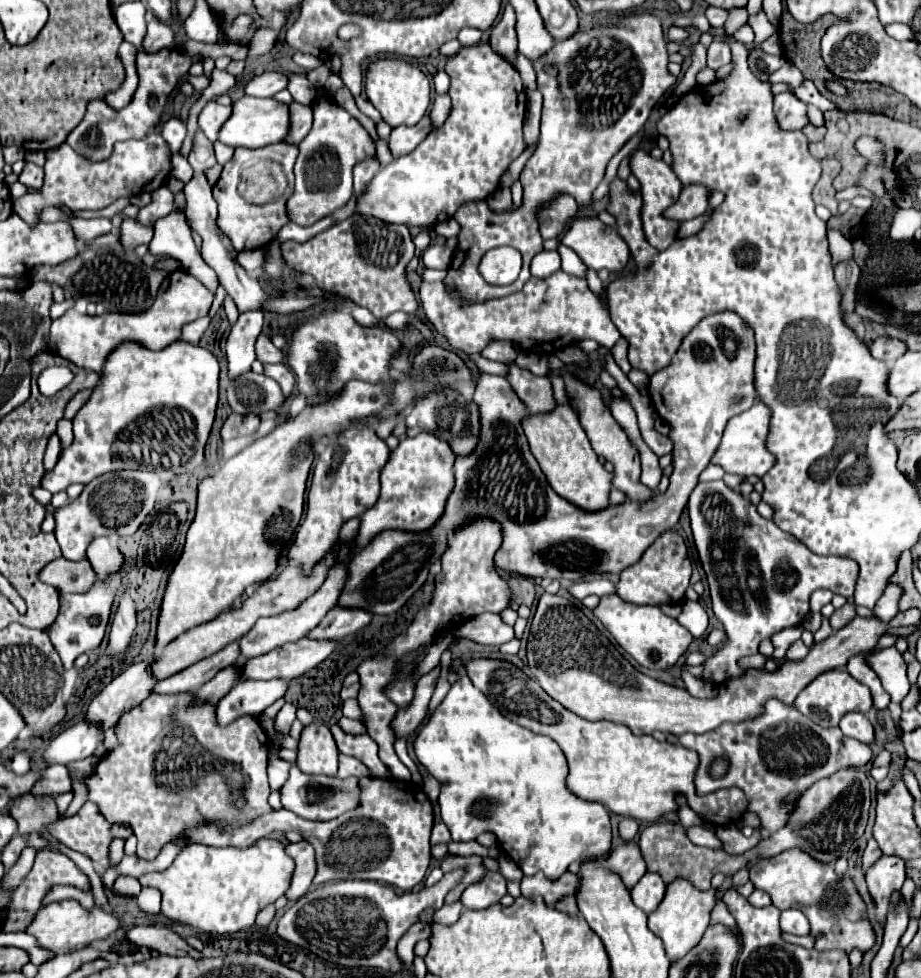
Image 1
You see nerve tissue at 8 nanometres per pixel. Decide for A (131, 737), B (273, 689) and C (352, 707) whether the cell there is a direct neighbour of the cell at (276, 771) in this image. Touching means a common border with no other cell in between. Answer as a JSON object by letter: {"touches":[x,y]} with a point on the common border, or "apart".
{"A":{"touches":[266,770]},"B":"apart","C":"apart"}

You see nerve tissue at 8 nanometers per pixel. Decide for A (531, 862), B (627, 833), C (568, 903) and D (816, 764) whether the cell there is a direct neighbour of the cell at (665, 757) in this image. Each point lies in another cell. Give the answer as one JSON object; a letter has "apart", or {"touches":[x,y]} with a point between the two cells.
{"A":{"touches":[540,734]},"B":{"touches":[633,818]},"C":"apart","D":{"touches":[716,789]}}

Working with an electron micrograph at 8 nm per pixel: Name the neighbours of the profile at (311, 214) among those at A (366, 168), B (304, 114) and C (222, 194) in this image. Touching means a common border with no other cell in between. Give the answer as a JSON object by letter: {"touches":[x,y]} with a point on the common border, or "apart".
{"A":{"touches":[354,167]},"B":{"touches":[311,126]},"C":{"touches":[286,209]}}

